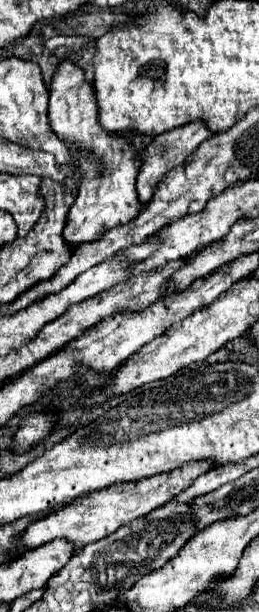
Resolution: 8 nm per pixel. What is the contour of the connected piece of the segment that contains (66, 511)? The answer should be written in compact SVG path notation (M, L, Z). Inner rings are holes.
M203 460L203 462L187 462L167 474L155 474L151 478L143 478L143 480L135 480L135 482L121 482L115 486L107 486L107 490L97 490L85 498L77 498L73 504L65 506L63 510L33 522L23 538L19 540L19 550L23 548L37 548L45 542L51 542L53 538L69 538L73 542L73 546L79 550L83 546L87 546L89 542L97 542L99 538L105 538L107 534L113 534L119 526L149 514L151 510L167 504L169 500L173 500L179 492L183 492L185 488L189 488L201 474L209 472L215 466L215 462L211 460Z

